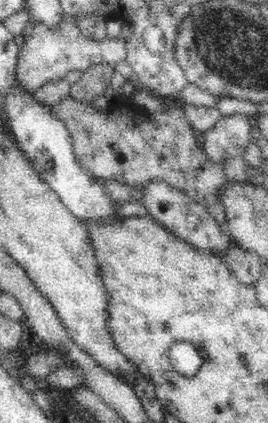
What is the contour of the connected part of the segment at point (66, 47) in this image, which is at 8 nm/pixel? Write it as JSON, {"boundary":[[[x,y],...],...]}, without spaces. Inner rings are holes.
{"boundary":[[[69,17],[63,19],[56,29],[36,22],[31,34],[25,38],[17,56],[17,74],[20,82],[30,92],[35,92],[49,82],[64,80],[68,72],[73,70],[83,73],[87,68],[96,67],[97,64],[115,68],[117,64],[125,62],[128,55],[127,42],[123,38],[111,39],[105,36],[101,41],[95,42],[83,36],[74,20]]]}

